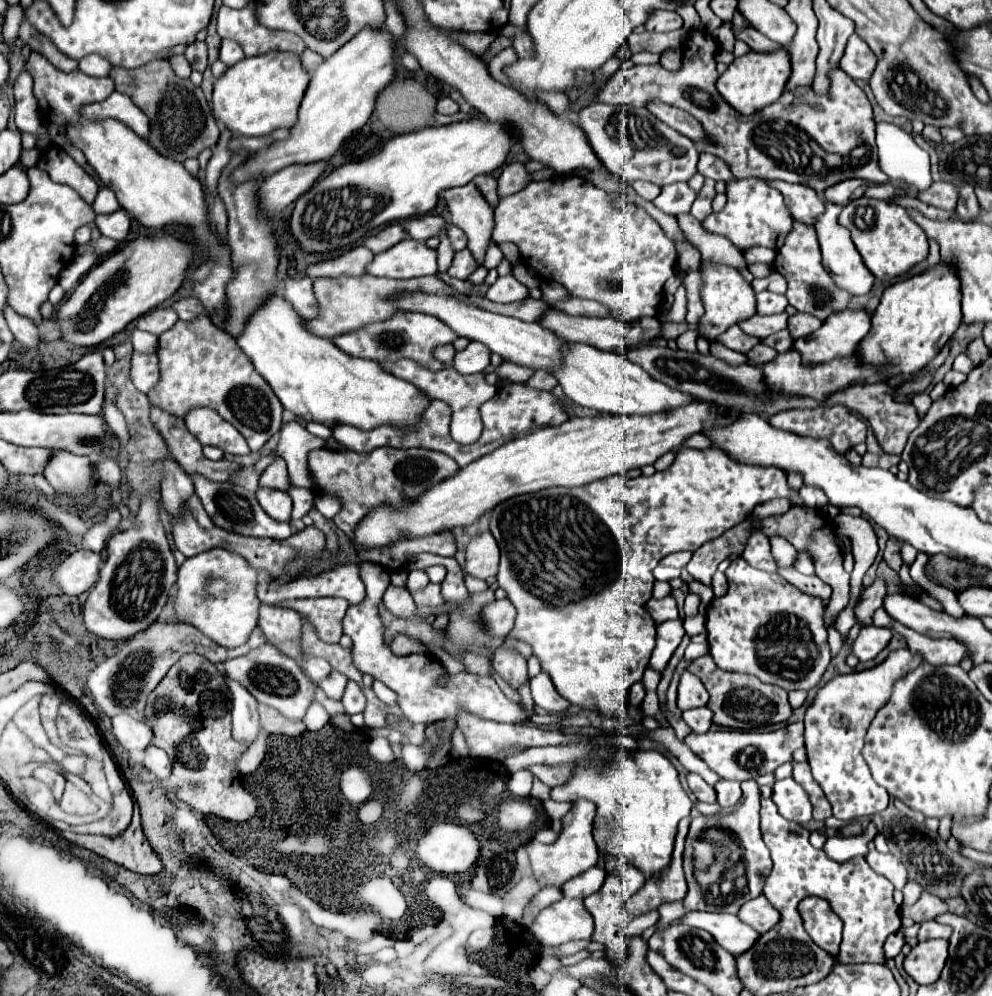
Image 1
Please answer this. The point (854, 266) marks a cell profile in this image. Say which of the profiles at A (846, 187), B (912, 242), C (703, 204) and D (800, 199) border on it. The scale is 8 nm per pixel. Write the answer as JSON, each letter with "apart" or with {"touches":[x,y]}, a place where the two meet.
{"A":{"touches":[834,202]},"B":{"touches":[855,245]},"C":"apart","D":{"touches":[820,214]}}

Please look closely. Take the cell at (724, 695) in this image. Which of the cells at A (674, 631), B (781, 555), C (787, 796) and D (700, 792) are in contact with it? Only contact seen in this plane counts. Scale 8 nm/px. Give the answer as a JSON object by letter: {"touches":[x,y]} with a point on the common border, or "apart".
{"A":"apart","B":"apart","C":"apart","D":"apart"}

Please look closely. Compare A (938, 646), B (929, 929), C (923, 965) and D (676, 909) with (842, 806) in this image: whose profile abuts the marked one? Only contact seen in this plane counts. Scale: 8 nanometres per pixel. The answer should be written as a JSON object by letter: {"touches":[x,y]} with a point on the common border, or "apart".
{"A":{"touches":[917,652]},"B":"apart","C":"apart","D":"apart"}

